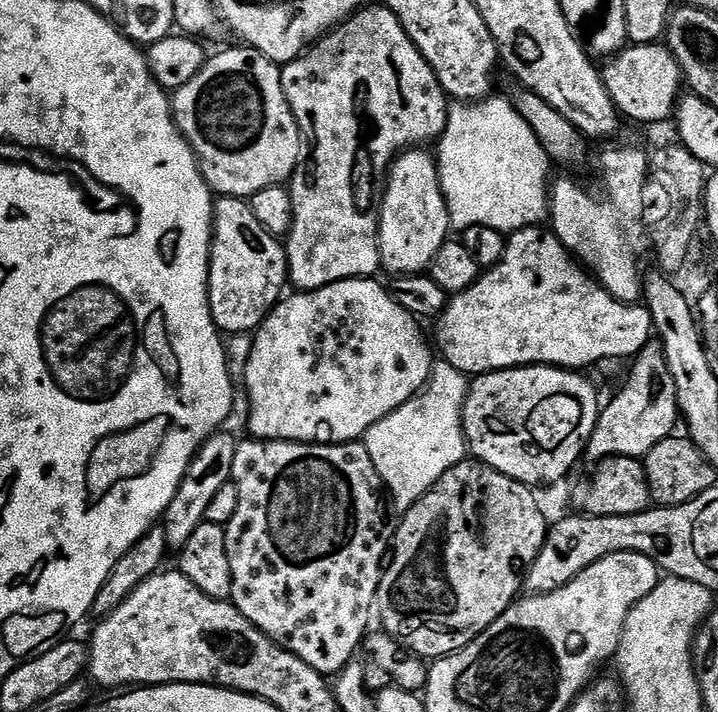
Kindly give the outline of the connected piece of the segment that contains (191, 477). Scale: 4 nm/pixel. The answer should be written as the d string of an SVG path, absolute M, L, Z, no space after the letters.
M228 430L217 432L200 447L199 452L190 462L190 466L178 486L178 494L174 494L170 506L162 517L162 527L169 549L179 550L186 546L186 542L190 542L194 530L198 530L198 526L205 523L204 515L210 506L210 501L214 498L214 494L218 494L218 490L222 490L222 486L230 483L234 454L238 443L237 437L234 438L231 434L233 435Z

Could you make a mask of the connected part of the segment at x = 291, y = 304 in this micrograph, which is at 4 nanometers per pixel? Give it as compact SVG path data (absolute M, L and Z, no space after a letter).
M361 278L359 280L339 280L333 284L322 286L313 292L297 291L296 296L285 295L280 303L272 309L270 315L263 320L252 336L252 349L248 360L242 365L244 372L244 388L248 391L247 431L258 440L293 440L295 444L350 444L359 441L386 414L398 410L398 406L405 404L408 399L416 395L428 382L428 375L432 373L434 352L430 347L430 340L424 337L421 321L411 316L392 297L391 291L379 284L376 278Z

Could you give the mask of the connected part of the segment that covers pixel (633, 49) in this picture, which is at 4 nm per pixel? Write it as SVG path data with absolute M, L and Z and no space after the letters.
M663 43L632 44L605 64L608 64L602 68L605 88L621 117L629 116L640 124L660 124L675 113L682 95L682 77L674 54Z

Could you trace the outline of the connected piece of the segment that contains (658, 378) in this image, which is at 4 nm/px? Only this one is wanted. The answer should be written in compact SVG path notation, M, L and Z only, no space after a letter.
M650 342L631 364L628 381L609 404L607 401L601 407L600 417L596 419L592 436L588 439L586 456L593 462L606 460L610 456L643 458L647 452L654 450L654 446L658 446L658 442L677 431L680 408L676 405L674 378L670 378L670 366L666 366L664 349L659 343Z

